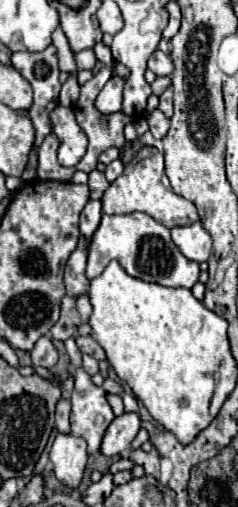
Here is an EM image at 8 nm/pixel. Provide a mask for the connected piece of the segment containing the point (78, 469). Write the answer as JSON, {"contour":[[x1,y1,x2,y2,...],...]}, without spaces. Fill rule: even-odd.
{"contour":[[57,434,53,448,49,452,53,462,53,472,61,484,75,490,85,474,87,464,87,444,83,438,75,438,71,434]]}

